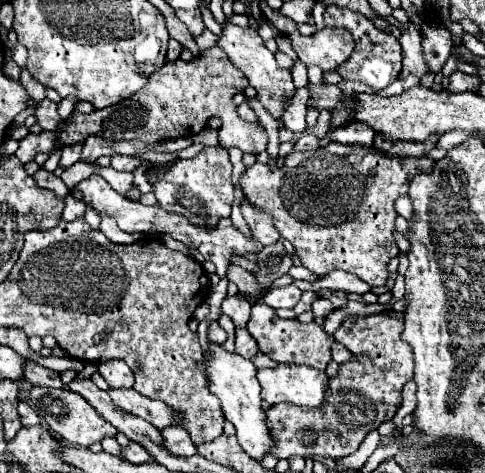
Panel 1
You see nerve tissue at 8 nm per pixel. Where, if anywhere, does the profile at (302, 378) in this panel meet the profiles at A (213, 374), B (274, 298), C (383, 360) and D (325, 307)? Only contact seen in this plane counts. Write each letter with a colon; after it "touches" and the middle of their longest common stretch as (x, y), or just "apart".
A: touches (259, 384)
B: apart
C: touches (305, 407)
D: apart

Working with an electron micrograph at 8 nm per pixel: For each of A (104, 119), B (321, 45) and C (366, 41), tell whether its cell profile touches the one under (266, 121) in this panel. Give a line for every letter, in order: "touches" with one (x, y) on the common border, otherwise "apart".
A: touches (265, 132)
B: apart
C: apart

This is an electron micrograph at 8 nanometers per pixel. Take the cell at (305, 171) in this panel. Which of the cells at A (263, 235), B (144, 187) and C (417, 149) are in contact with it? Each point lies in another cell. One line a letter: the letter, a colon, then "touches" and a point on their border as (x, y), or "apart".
A: touches (268, 213)
B: apart
C: touches (395, 155)

